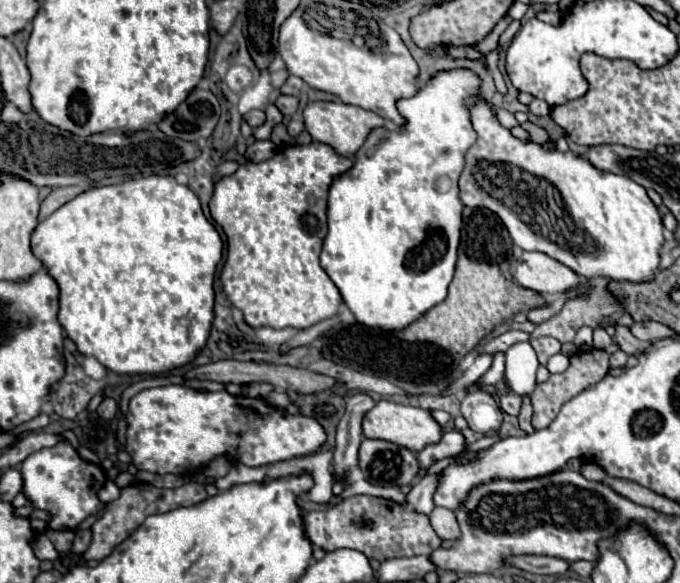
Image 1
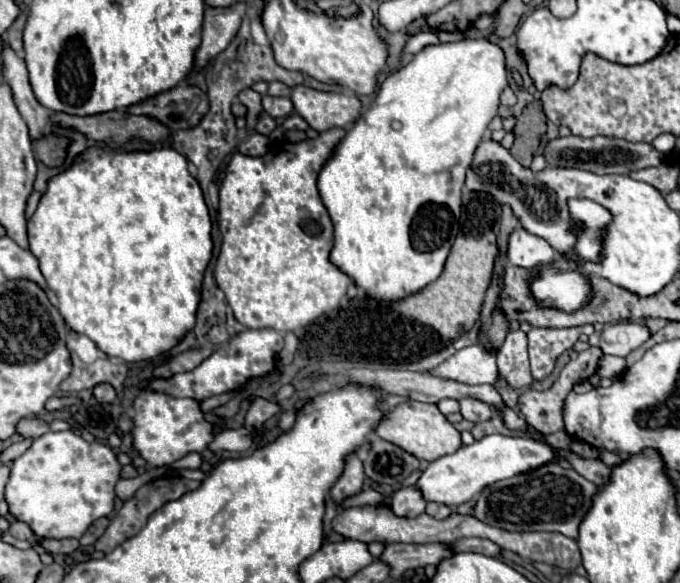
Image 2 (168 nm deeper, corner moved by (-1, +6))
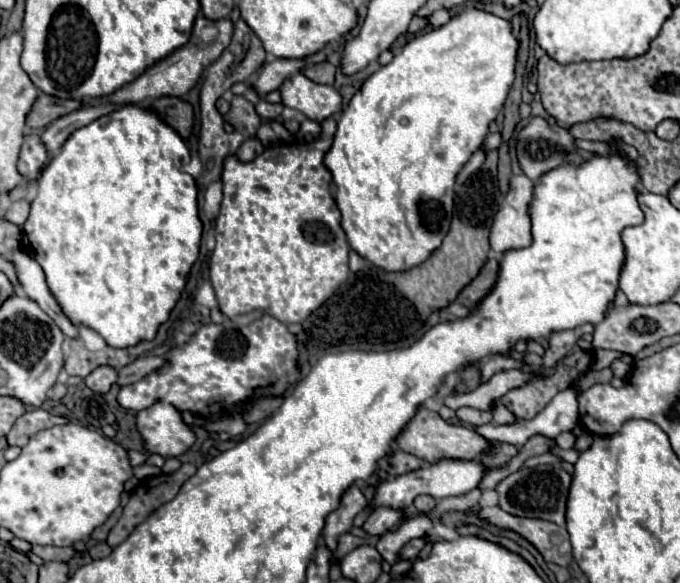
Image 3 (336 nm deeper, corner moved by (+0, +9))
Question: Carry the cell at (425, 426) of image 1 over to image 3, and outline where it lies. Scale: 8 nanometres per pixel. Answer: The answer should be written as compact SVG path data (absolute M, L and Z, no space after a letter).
M420 406L414 418L402 428L402 432L396 436L396 444L404 452L412 452L414 456L426 460L426 462L436 462L440 458L462 458L462 460L472 460L478 458L488 446L482 436L478 436L472 428L462 428L462 426L452 426L446 420L442 420L438 412L428 410L426 406Z

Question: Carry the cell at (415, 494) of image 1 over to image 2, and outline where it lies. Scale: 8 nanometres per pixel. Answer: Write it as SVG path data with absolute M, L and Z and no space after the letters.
M415 487L399 489L399 491L393 493L391 511L397 517L417 517L425 511L425 499Z

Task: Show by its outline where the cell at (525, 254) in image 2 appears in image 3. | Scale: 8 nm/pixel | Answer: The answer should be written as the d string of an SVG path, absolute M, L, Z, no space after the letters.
M516 174L510 182L510 192L502 202L490 230L490 244L496 254L508 250L520 250L532 244L532 220L530 202L534 194L534 182L526 174Z

